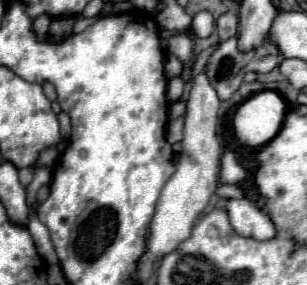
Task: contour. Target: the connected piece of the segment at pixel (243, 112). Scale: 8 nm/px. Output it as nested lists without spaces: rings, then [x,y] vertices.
[[[258,91],[238,105],[232,127],[240,145],[258,151],[268,145],[284,125],[288,103],[278,91]]]

